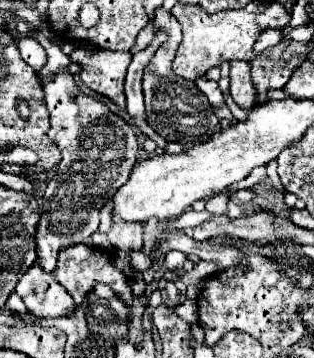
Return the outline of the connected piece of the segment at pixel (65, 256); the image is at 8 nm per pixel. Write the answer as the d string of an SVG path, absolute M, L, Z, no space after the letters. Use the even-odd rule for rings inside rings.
M83 244L65 248L59 253L57 266L53 272L55 279L73 296L77 306L83 302L83 296L87 294L87 290L91 290L95 284L107 284L107 286L111 286L117 292L117 296L123 302L127 302L127 304L131 302L129 280L115 268L113 258L105 250L95 250L95 248L89 248L89 246L83 246Z

